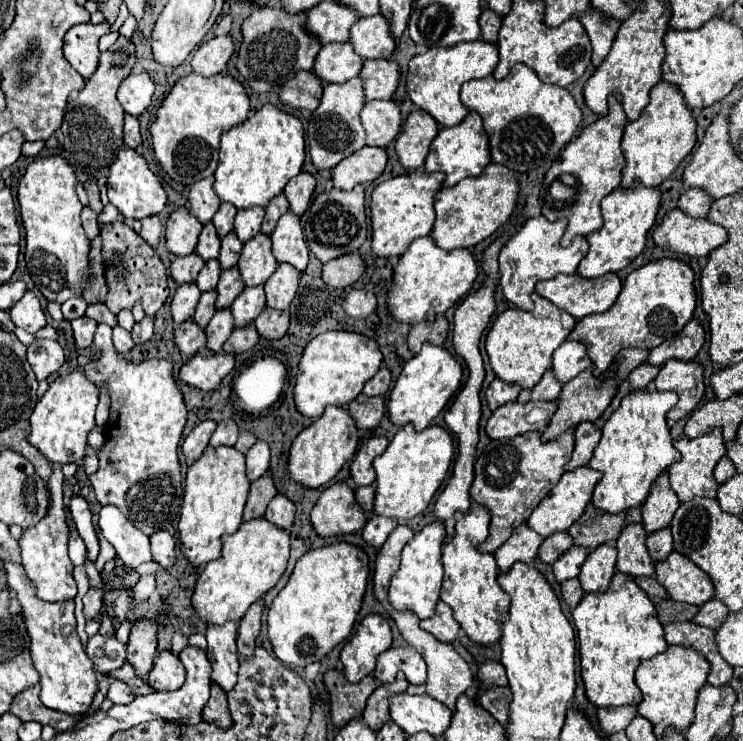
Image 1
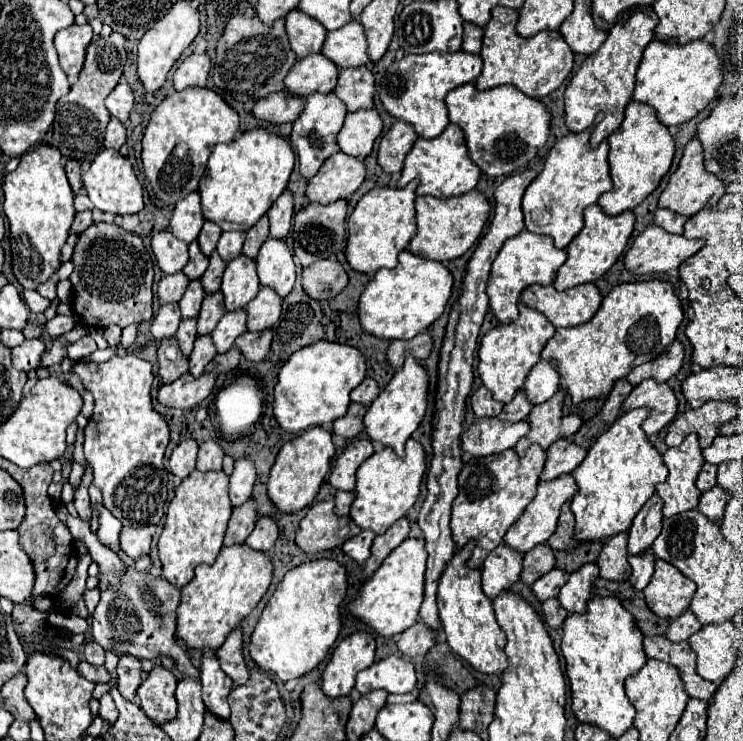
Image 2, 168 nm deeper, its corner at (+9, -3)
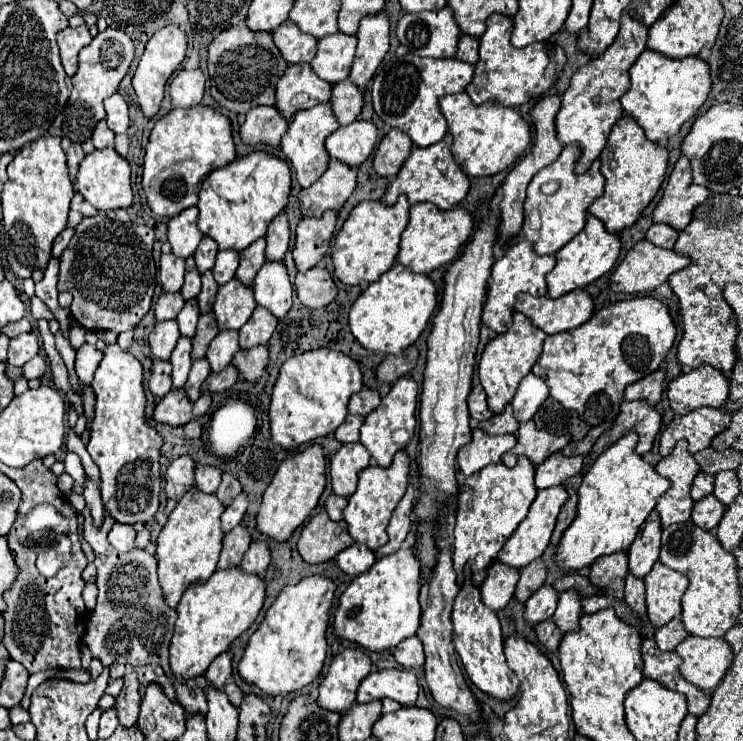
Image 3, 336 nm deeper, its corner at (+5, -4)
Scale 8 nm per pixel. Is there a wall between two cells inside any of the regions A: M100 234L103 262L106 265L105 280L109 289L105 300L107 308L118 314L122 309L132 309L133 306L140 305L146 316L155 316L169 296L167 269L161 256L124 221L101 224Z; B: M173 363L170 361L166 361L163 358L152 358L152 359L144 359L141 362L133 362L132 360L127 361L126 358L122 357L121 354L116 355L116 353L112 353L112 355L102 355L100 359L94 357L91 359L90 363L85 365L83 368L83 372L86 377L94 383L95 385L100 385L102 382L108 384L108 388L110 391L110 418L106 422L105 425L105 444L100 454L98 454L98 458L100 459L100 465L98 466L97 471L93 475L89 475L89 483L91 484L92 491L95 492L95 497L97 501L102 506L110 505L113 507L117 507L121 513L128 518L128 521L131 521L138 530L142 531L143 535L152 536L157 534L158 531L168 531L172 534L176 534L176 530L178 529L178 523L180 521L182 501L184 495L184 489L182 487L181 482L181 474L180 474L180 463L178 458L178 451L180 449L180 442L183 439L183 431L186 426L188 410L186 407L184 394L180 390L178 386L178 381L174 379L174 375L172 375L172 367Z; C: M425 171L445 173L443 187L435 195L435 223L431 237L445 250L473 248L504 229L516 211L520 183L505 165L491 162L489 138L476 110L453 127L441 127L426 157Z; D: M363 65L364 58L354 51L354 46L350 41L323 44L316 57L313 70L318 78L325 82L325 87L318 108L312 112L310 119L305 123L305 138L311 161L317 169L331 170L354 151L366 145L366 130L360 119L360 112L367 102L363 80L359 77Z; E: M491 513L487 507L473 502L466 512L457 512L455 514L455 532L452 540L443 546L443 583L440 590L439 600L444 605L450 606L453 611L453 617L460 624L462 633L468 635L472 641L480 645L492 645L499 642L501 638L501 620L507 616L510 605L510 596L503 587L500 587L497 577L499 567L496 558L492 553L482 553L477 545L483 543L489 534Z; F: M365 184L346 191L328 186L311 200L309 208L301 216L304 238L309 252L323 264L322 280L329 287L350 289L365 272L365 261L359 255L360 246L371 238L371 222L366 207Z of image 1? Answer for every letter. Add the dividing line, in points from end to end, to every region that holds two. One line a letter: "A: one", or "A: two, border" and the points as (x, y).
A: one
B: one
C: two, border (490, 161), (480, 174), (467, 176), (451, 186), (443, 186)
D: two, border (358, 76), (353, 76), (343, 82), (327, 82), (325, 84)
E: one
F: two, border (358, 252), (342, 254), (323, 264)

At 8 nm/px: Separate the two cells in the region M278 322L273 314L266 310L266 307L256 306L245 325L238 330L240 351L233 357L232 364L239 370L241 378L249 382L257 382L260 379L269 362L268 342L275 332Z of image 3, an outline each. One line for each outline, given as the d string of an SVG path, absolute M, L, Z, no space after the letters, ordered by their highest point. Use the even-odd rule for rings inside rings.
M256 306L251 317L238 330L240 349L249 350L251 347L268 344L278 322L266 307Z
M268 344L240 349L232 359L232 364L239 370L241 378L249 382L257 382L267 368L269 362Z

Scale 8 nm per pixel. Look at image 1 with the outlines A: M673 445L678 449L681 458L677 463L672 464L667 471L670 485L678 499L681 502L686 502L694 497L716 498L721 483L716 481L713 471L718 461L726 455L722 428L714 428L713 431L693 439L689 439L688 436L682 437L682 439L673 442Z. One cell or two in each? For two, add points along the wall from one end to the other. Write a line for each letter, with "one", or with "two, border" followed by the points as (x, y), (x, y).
A: one

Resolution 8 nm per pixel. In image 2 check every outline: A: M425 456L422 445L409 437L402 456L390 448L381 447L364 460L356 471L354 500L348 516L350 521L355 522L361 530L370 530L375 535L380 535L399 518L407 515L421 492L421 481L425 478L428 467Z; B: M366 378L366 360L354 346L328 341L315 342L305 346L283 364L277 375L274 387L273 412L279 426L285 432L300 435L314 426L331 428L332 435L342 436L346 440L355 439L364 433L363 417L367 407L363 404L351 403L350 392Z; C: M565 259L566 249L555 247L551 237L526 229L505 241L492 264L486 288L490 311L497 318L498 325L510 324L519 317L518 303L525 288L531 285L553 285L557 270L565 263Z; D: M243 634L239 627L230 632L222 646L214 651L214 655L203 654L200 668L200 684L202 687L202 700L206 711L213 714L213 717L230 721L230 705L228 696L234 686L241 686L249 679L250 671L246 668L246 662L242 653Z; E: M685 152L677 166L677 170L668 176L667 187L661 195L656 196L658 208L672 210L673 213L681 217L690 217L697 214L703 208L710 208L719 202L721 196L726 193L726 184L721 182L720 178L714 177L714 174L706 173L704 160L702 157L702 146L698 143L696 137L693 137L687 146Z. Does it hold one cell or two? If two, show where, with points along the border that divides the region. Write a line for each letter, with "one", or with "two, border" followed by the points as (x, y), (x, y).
A: one
B: two, border (352, 403), (344, 414), (331, 424), (331, 427)
C: one
D: two, border (214, 654), (220, 669), (234, 685)
E: one

